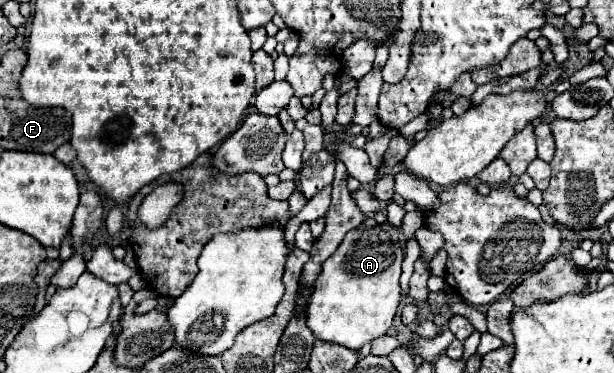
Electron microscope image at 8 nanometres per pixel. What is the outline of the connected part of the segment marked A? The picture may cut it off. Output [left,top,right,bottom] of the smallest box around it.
[306,217,402,351]

